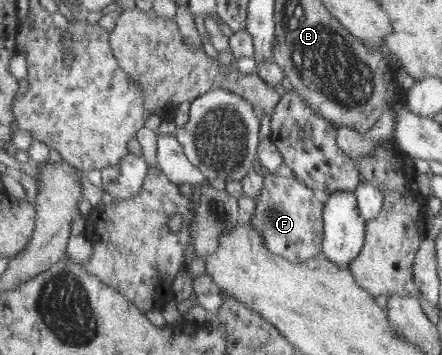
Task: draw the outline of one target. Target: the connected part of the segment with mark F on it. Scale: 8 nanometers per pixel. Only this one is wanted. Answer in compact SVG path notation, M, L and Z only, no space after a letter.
M265 172L264 188L255 201L255 211L250 220L256 230L262 232L266 246L274 254L296 263L312 263L314 256L322 253L322 242L325 241L325 203L318 200L313 188L286 173Z

